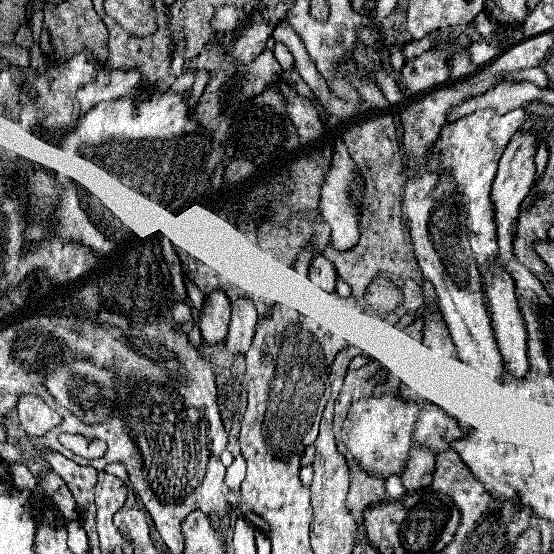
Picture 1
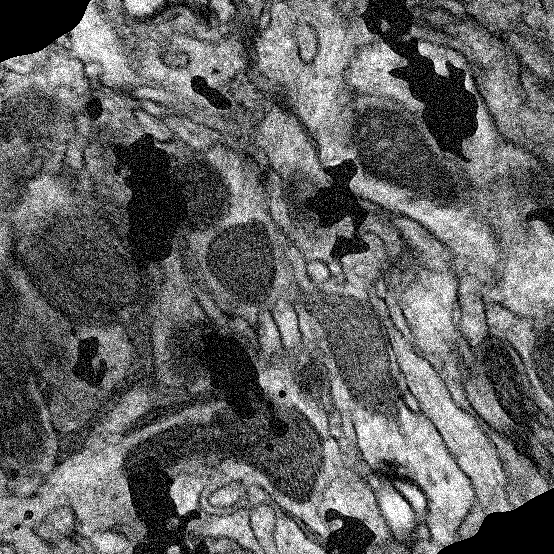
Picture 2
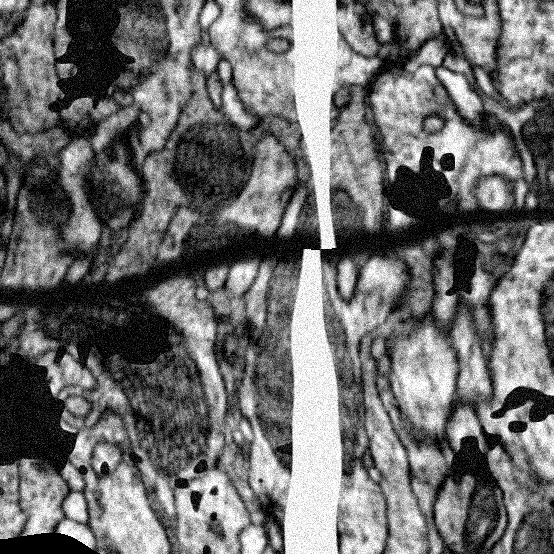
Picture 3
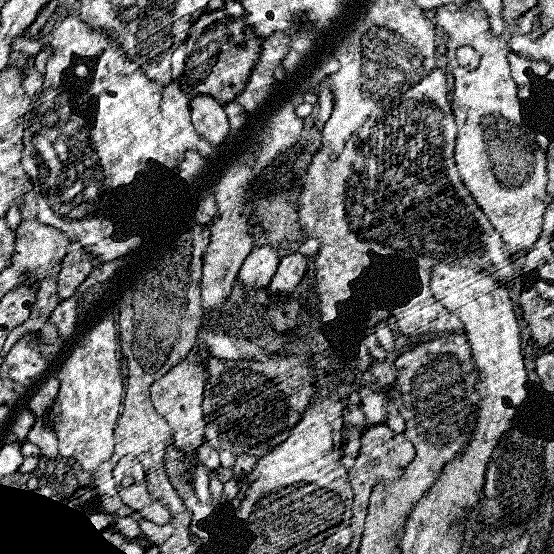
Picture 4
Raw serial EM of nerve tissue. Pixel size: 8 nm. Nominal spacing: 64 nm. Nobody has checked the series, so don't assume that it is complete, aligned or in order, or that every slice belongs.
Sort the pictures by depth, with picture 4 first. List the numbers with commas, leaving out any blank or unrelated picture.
4, 3, 2, 1

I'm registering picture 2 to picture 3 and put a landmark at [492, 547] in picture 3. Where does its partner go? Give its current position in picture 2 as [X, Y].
[524, 393]

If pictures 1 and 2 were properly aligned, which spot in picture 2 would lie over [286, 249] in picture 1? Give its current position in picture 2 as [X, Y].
[291, 284]

